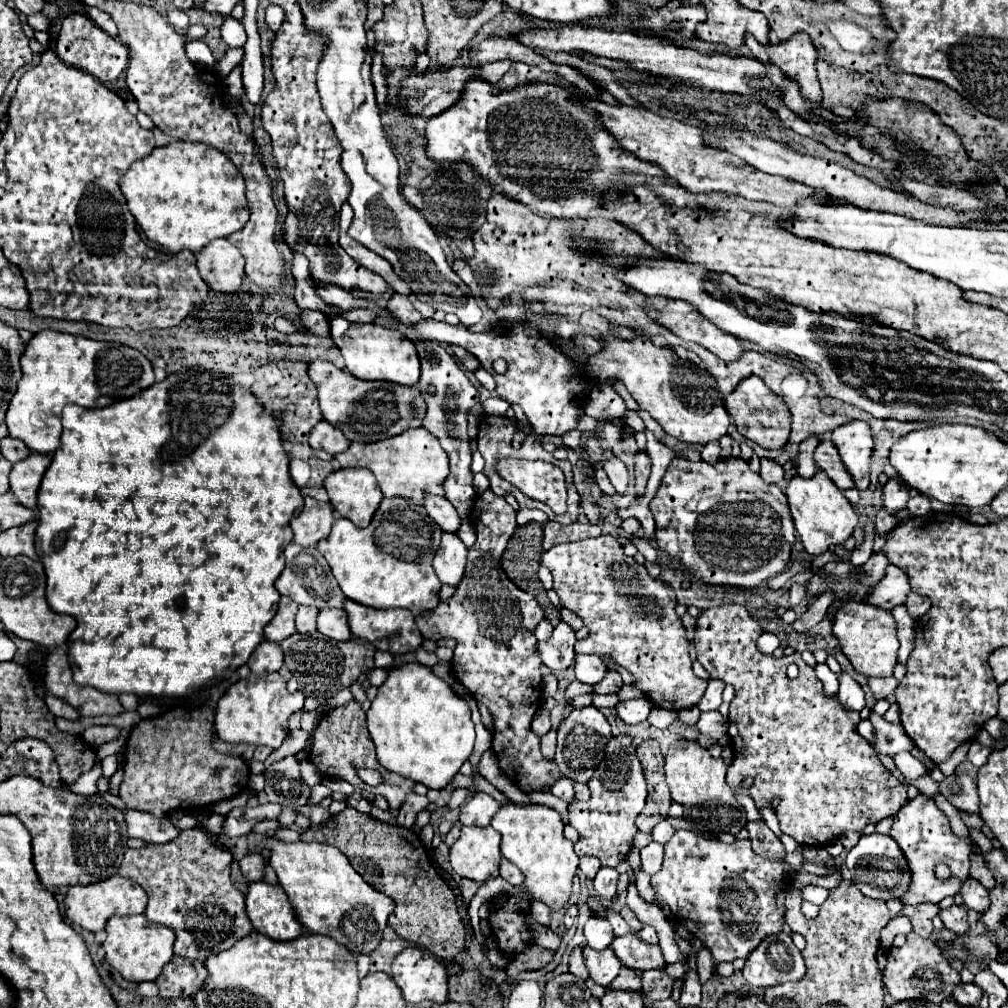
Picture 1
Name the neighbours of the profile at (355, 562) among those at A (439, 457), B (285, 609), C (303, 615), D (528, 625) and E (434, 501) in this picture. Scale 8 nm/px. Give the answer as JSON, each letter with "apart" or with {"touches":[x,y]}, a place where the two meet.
{"A":{"touches":[404,498]},"B":"apart","C":"apart","D":{"touches":[428,610]},"E":{"touches":[430,517]}}

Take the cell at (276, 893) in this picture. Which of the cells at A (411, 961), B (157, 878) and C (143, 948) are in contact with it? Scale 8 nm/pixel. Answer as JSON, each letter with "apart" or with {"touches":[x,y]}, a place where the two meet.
{"A":"apart","B":{"touches":[246,912]},"C":"apart"}

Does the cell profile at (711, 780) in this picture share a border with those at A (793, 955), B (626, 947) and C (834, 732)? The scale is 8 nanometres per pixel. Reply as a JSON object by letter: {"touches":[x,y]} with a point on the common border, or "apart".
{"A":"apart","B":"apart","C":{"touches":[726,781]}}

